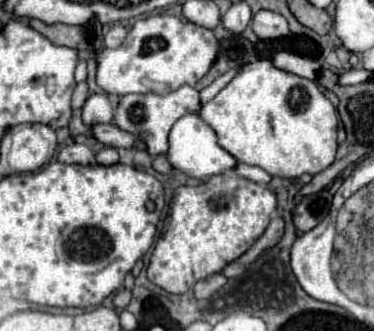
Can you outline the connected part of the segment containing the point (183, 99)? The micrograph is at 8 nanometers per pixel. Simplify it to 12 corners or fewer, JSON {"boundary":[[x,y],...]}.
{"boundary":[[195,87],[167,95],[125,95],[115,125],[145,143],[147,153],[169,149],[169,131],[199,113]]}

